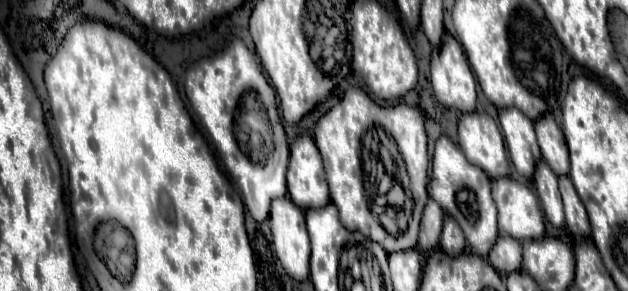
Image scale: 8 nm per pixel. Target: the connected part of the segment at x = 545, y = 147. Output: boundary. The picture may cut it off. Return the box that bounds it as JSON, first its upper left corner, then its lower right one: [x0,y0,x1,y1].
[536,112,570,174]

